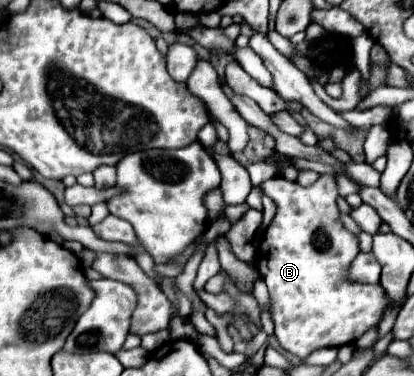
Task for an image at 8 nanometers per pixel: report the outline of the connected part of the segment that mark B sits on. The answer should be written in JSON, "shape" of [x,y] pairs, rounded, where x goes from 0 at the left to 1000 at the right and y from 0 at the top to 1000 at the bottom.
{"shape":[[[773,465],[749,497],[729,497],[715,481],[667,468],[630,489],[638,516],[671,545],[671,566],[633,625],[623,662],[623,721],[647,758],[647,827],[662,854],[662,891],[681,928],[739,955],[754,934],[778,923],[821,923],[874,896],[894,870],[918,859],[937,790],[918,755],[874,755],[841,742],[841,715],[855,684],[870,673],[865,636],[821,593],[821,561],[812,545],[816,497],[807,471]]]}

